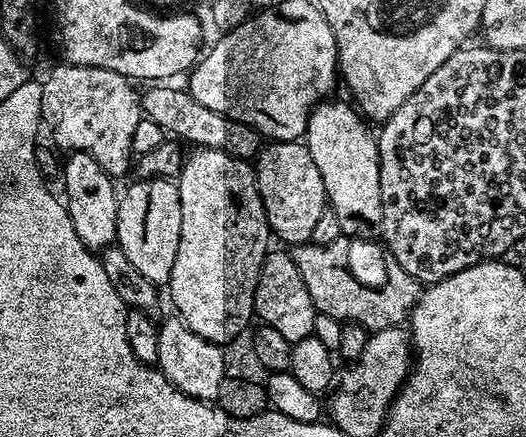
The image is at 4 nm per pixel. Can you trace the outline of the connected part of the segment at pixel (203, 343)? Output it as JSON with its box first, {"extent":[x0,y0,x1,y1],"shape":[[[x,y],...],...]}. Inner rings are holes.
{"extent":[155,314,227,401],"shape":[[[173,314],[170,320],[161,320],[157,333],[159,334],[159,358],[155,367],[179,390],[197,400],[216,401],[219,386],[227,375],[225,369],[226,349],[219,344],[212,344],[207,338],[195,334],[195,330],[187,327],[181,317]]]}

